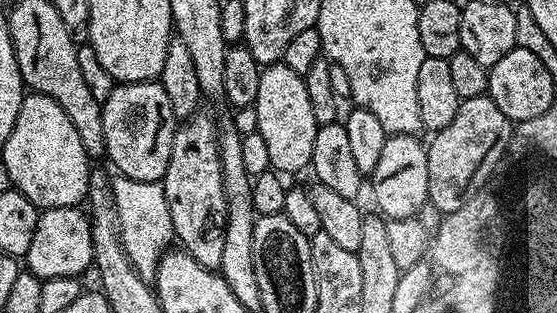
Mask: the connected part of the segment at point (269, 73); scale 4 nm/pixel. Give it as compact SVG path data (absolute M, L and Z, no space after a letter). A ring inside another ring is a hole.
M283 63L264 66L259 79L259 95L256 108L258 127L256 133L263 135L271 166L282 175L308 170L311 151L315 147L318 123L311 111L311 99L307 95L304 76Z

